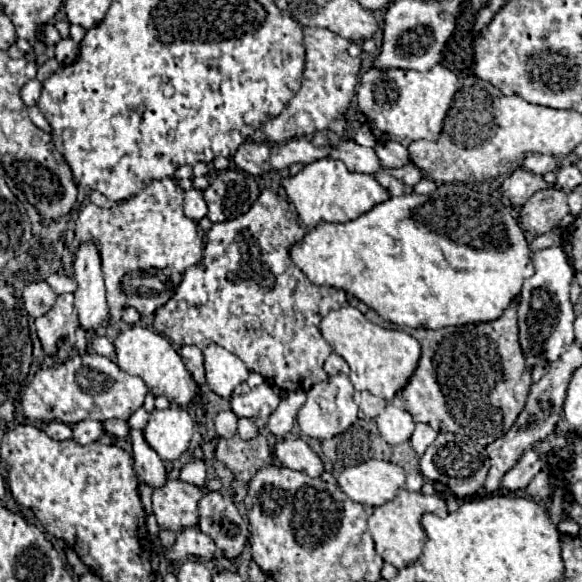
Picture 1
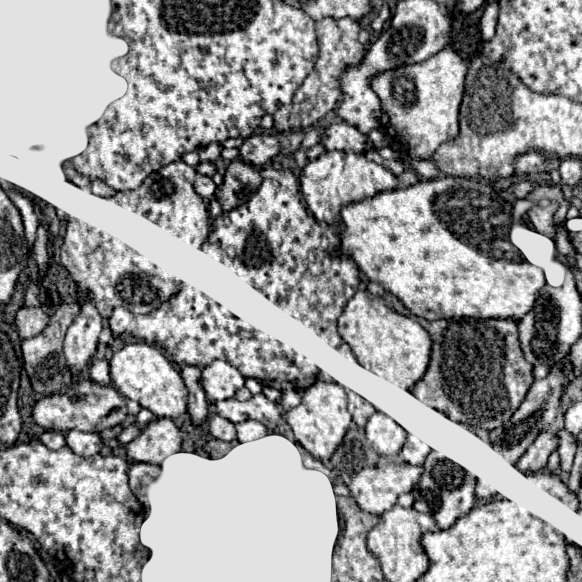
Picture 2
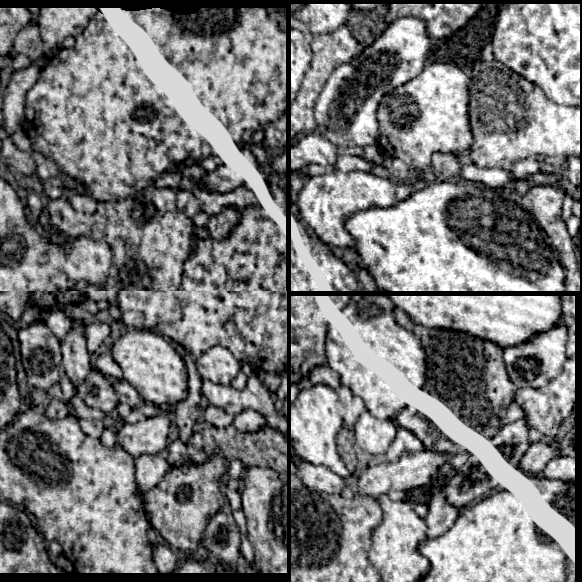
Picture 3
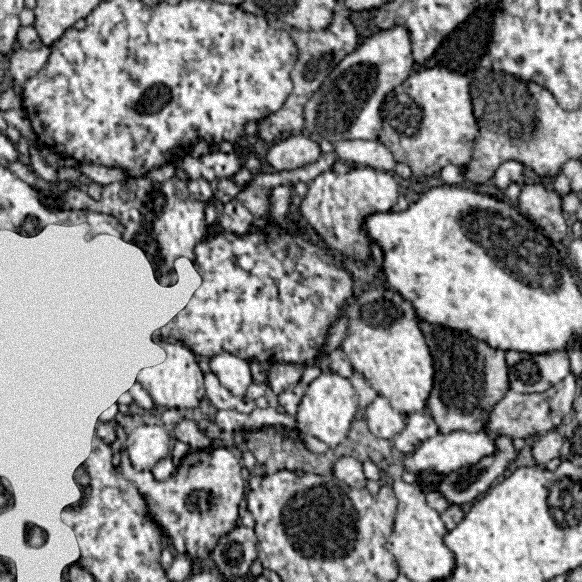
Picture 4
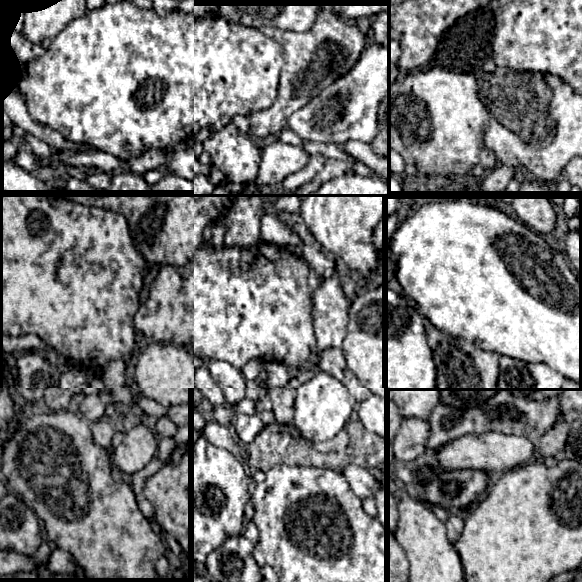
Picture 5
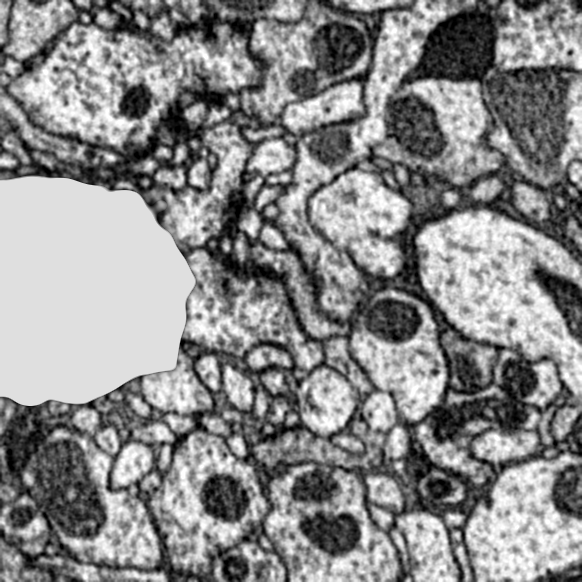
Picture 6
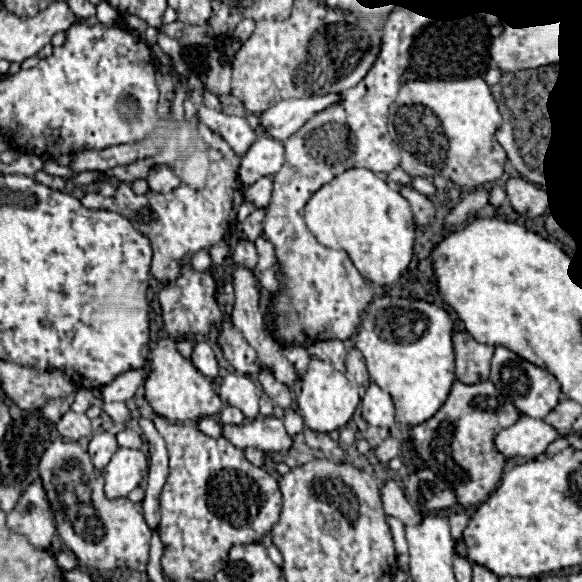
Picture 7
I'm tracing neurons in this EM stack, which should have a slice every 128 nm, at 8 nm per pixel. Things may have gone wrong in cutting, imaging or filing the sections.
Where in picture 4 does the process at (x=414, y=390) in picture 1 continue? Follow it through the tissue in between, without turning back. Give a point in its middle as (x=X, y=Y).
(x=470, y=378)

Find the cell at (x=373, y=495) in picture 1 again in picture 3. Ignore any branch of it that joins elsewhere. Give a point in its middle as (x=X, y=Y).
(x=416, y=470)

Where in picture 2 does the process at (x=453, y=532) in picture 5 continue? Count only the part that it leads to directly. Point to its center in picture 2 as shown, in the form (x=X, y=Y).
(x=452, y=475)

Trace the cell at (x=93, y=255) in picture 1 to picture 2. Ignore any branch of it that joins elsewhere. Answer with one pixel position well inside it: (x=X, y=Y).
(x=81, y=339)

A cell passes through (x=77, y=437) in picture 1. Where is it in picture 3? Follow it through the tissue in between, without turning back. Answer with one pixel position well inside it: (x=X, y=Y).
(x=93, y=427)

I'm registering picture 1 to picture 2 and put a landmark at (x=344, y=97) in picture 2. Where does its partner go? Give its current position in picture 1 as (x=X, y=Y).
(x=336, y=110)

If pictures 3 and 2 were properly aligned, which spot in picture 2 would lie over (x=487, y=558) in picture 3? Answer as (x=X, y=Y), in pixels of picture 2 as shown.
(x=497, y=555)

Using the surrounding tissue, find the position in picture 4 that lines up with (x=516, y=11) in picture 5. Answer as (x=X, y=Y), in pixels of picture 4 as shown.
(x=514, y=14)

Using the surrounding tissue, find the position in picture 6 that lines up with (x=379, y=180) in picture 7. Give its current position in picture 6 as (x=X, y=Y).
(x=379, y=180)

